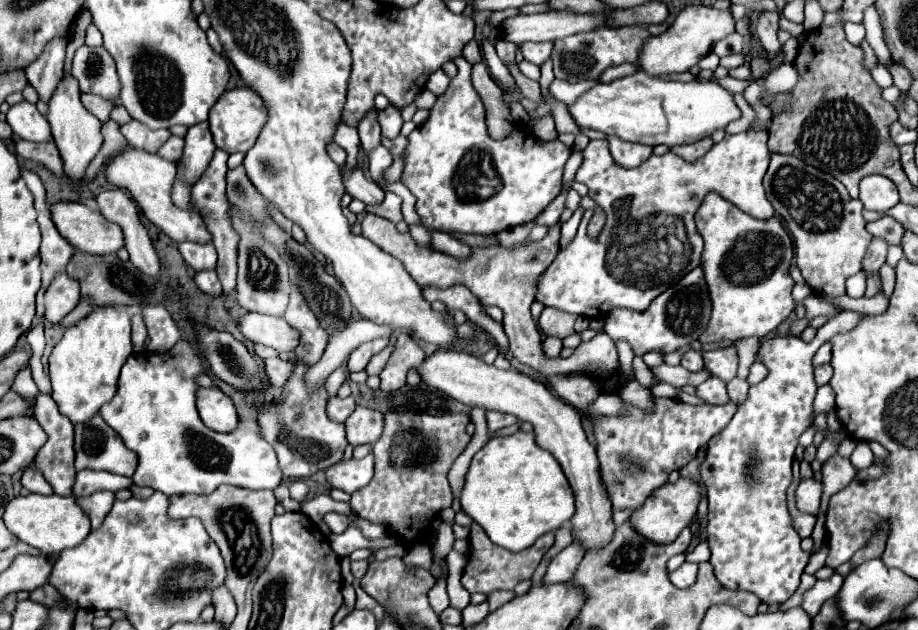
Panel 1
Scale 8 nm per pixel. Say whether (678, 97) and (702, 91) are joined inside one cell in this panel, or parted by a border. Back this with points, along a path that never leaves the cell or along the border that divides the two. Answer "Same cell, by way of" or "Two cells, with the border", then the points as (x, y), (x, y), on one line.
Same cell, by way of (690, 95)

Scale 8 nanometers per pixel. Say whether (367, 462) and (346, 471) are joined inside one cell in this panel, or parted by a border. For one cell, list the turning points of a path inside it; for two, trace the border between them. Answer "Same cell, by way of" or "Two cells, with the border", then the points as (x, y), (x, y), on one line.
Same cell, by way of (356, 466)

